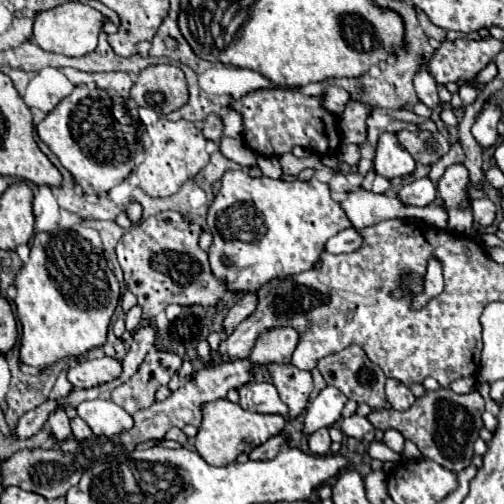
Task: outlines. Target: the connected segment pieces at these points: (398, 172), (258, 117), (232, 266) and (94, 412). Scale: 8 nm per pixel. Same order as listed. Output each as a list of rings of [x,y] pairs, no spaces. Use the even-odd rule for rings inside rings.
[[[382,133],[374,157],[374,171],[386,179],[406,177],[414,171],[412,155],[398,143],[394,133]]]
[[[262,89],[238,99],[234,109],[242,113],[246,145],[260,155],[282,155],[294,145],[314,149],[318,155],[326,155],[334,153],[340,145],[336,115],[328,113],[320,105],[320,97],[304,97],[294,89]]]
[[[228,171],[222,177],[222,185],[218,195],[208,207],[208,229],[214,237],[208,257],[210,257],[210,271],[216,279],[224,281],[226,287],[234,293],[244,291],[260,291],[268,281],[290,277],[302,271],[312,269],[324,245],[330,237],[340,233],[342,229],[350,227],[350,219],[344,213],[342,205],[332,199],[328,183],[318,181],[312,177],[310,181],[284,181],[284,179],[270,179],[270,177],[250,177],[244,171]]]
[[[106,399],[82,401],[76,409],[78,409],[78,415],[88,423],[94,435],[112,437],[122,431],[128,431],[134,425],[132,417],[114,401],[106,401]]]

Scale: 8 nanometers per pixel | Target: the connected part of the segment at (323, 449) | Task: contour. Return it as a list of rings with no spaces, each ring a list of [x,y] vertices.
[[[322,427],[318,431],[314,431],[310,437],[308,437],[308,447],[314,455],[326,455],[330,451],[330,435],[328,435],[328,429]]]

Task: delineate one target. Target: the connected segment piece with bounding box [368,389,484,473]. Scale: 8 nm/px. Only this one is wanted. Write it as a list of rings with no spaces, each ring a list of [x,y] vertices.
[[[450,389],[440,391],[428,391],[426,397],[416,399],[416,403],[406,411],[396,411],[392,407],[384,407],[380,411],[372,411],[368,419],[376,429],[398,429],[404,439],[416,443],[420,453],[426,459],[436,461],[448,471],[462,471],[470,465],[470,459],[474,455],[474,441],[478,439],[478,429],[482,427],[482,411],[484,411],[484,399],[478,391],[468,395],[458,395]]]

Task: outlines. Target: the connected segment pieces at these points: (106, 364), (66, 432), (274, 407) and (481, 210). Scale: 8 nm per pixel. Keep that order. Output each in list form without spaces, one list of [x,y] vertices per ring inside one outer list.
[[[114,357],[86,359],[68,369],[68,381],[76,389],[90,389],[114,381],[122,373],[122,363]]]
[[[56,409],[50,413],[48,417],[48,423],[50,423],[50,431],[52,435],[58,439],[58,441],[64,441],[72,435],[72,429],[70,429],[70,419],[66,415],[64,409]]]
[[[252,381],[244,387],[238,389],[240,393],[240,405],[248,411],[256,413],[278,413],[278,415],[288,415],[288,407],[280,401],[278,391],[272,383],[268,381]]]
[[[488,197],[474,199],[474,201],[472,201],[472,215],[474,215],[474,221],[478,221],[478,223],[484,225],[484,227],[488,227],[488,225],[492,225],[492,221],[494,221],[496,207],[494,207],[494,203],[492,203]]]

